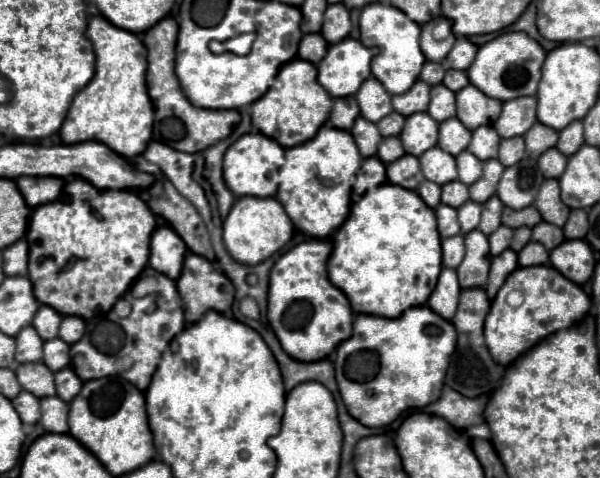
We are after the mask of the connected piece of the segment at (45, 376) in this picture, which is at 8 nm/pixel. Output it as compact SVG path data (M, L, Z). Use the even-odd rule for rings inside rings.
M20 363L16 367L16 377L18 377L18 383L34 393L36 397L48 397L48 395L54 395L56 389L54 389L54 373L42 363Z

